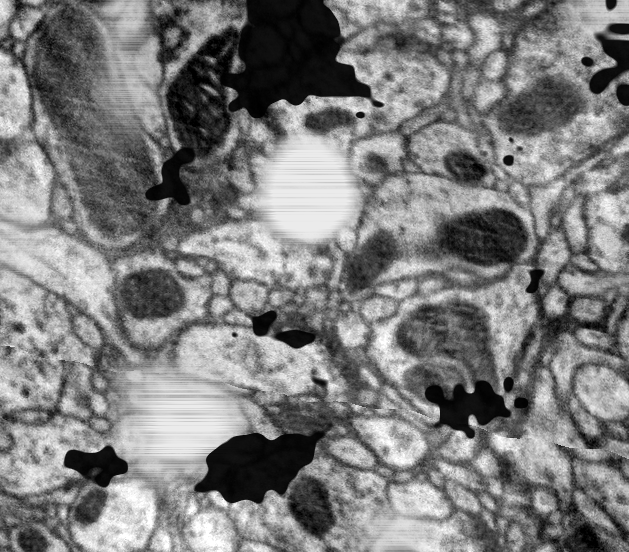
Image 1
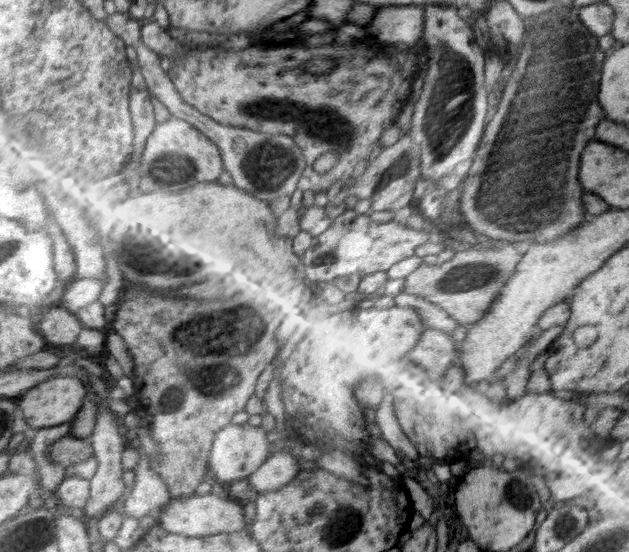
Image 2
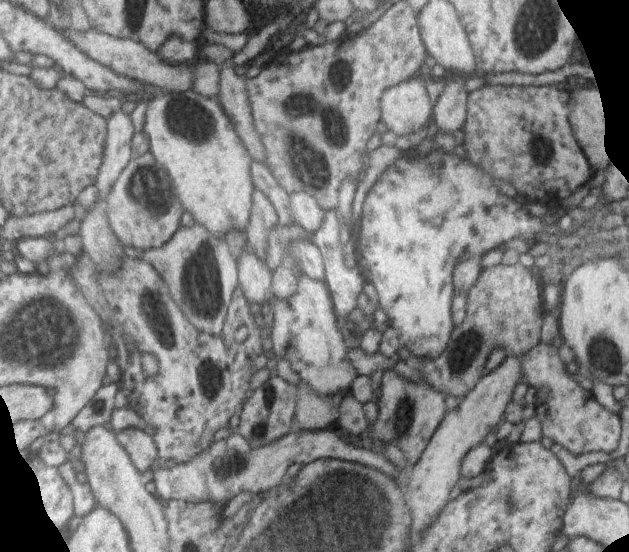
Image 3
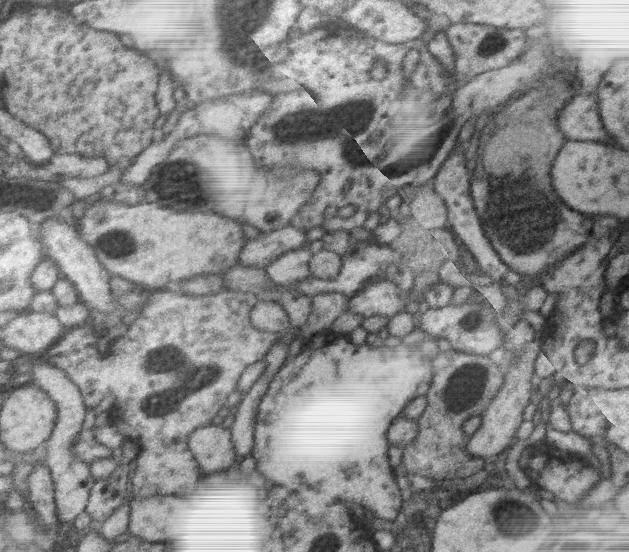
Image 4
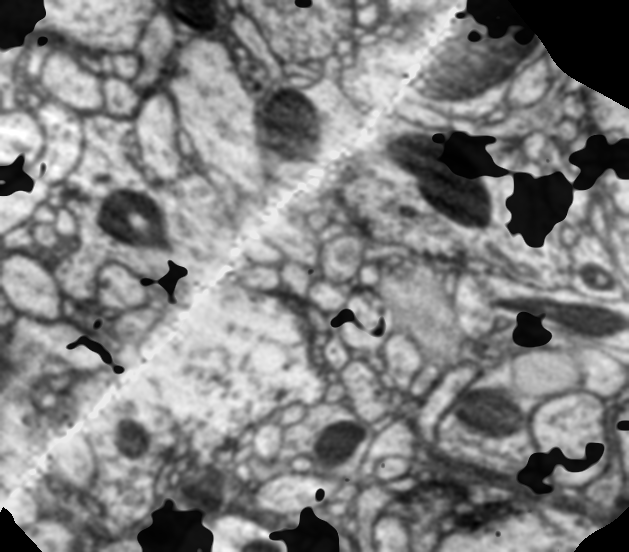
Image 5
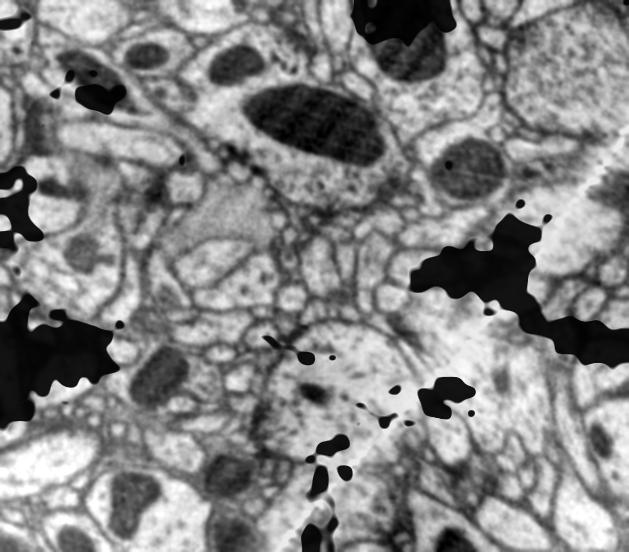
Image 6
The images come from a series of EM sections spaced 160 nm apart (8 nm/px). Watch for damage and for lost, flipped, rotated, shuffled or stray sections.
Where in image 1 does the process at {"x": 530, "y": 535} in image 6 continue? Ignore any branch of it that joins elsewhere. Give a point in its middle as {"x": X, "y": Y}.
{"x": 413, "y": 499}

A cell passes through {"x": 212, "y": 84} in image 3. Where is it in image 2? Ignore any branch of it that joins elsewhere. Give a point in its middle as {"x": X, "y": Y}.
{"x": 84, "y": 290}

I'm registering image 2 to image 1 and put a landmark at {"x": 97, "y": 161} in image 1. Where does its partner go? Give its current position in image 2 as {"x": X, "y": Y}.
{"x": 543, "y": 144}

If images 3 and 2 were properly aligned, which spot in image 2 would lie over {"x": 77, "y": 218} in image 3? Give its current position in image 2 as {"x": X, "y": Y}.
{"x": 147, "y": 97}

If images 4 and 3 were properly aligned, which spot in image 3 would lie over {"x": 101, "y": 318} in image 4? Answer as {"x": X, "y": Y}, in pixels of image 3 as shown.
{"x": 239, "y": 68}

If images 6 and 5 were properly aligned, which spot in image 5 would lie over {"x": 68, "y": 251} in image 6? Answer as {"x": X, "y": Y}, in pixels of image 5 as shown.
{"x": 495, "y": 431}

